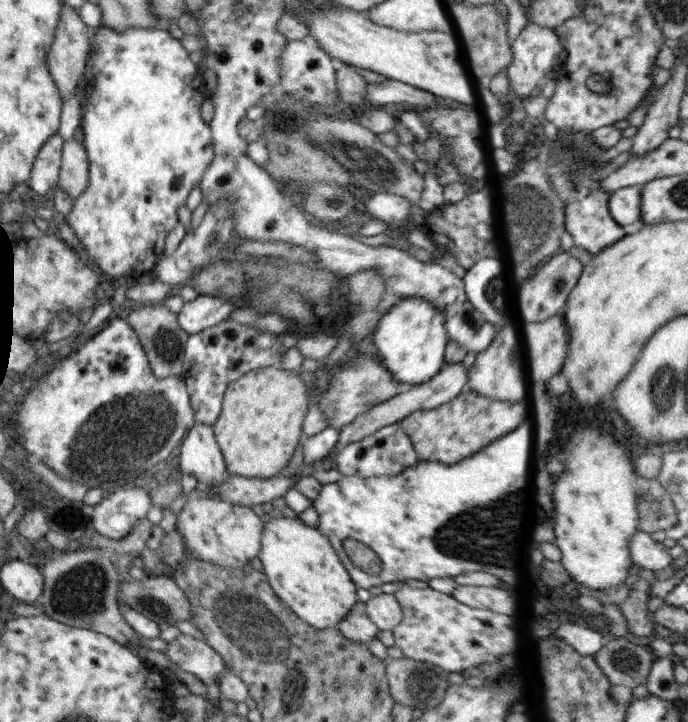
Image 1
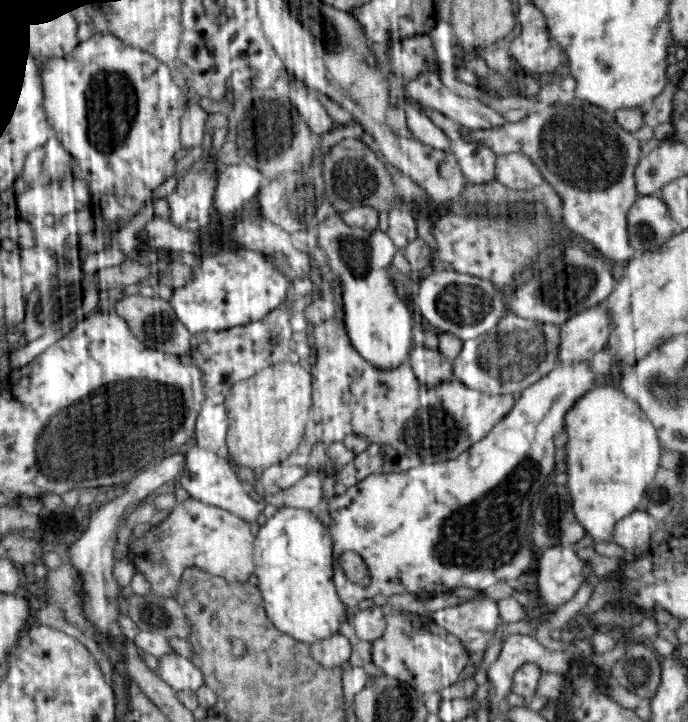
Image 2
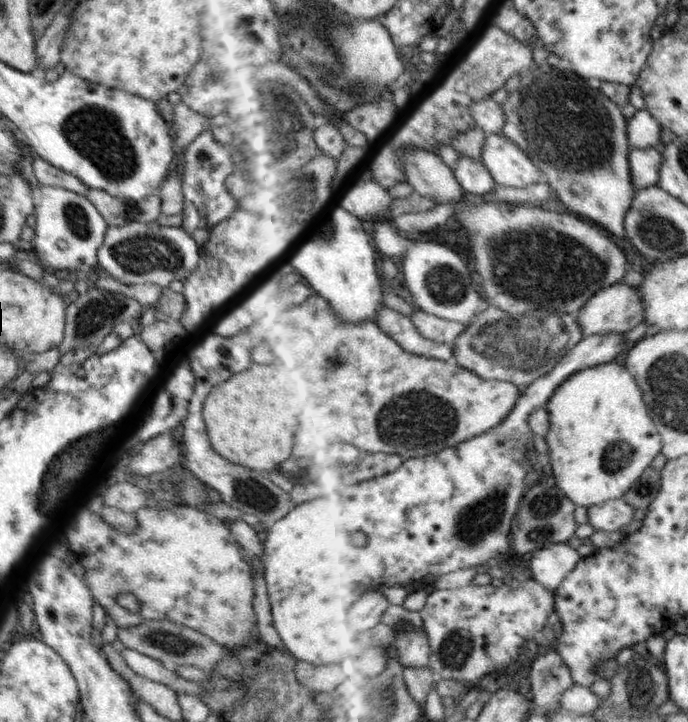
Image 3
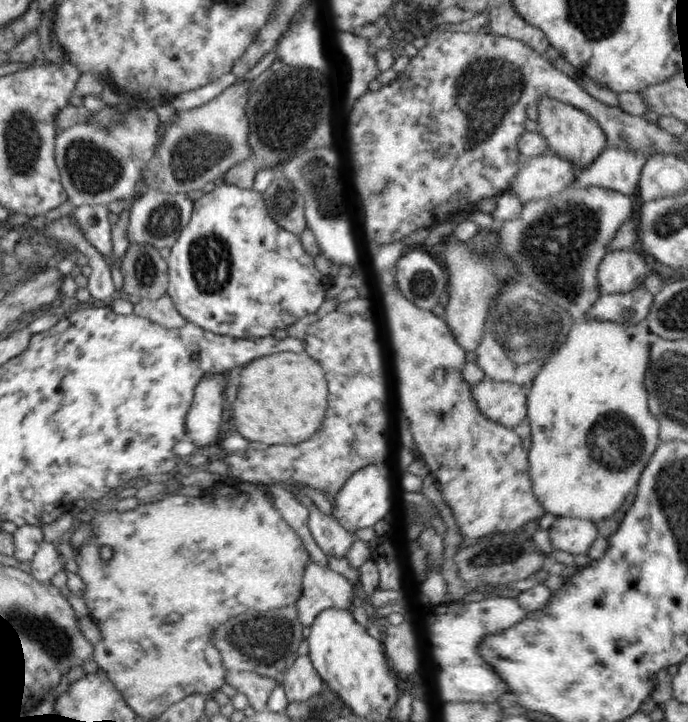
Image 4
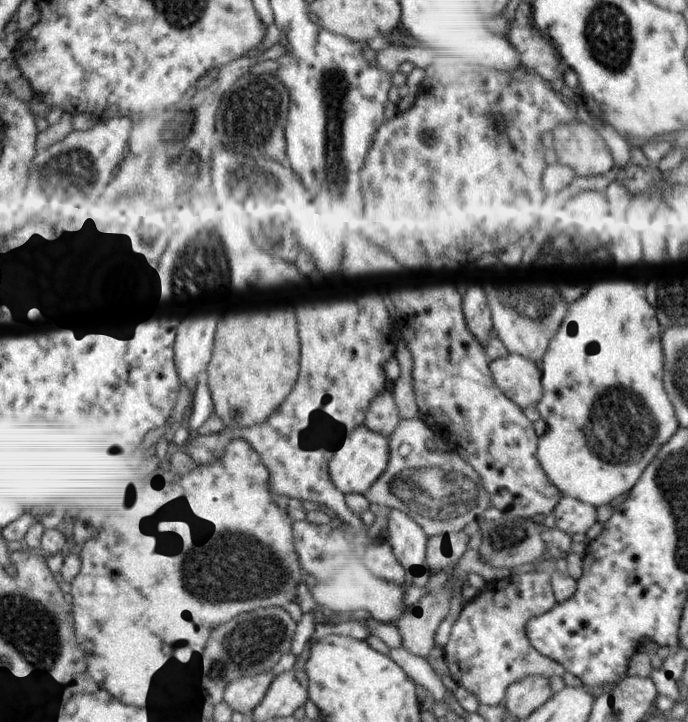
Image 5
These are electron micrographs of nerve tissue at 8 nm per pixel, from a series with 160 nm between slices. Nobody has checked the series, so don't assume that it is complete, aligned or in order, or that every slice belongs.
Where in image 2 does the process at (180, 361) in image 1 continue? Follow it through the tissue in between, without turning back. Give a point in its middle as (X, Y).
(152, 320)

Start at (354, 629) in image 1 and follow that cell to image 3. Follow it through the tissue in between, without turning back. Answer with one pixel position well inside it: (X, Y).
(318, 680)

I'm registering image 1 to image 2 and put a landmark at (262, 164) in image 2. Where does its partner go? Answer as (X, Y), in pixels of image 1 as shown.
(274, 154)

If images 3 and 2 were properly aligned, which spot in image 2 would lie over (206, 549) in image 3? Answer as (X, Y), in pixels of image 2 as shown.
(212, 540)

